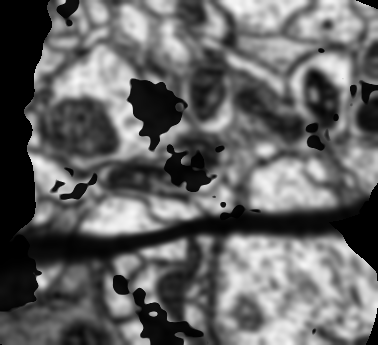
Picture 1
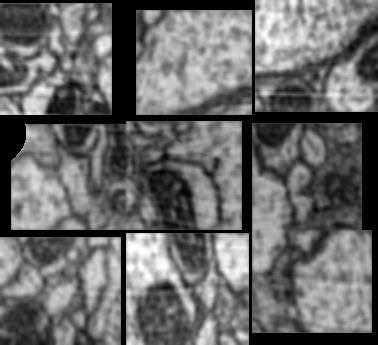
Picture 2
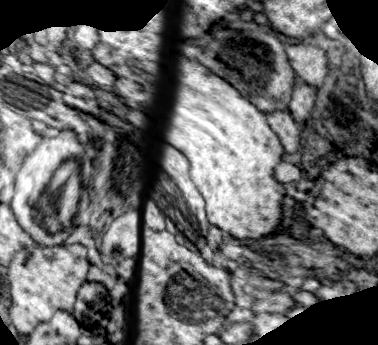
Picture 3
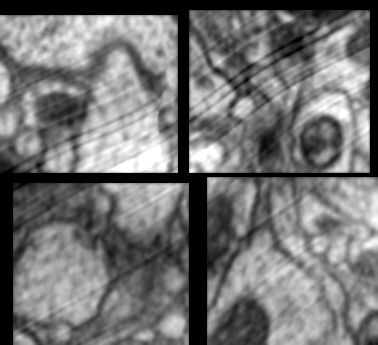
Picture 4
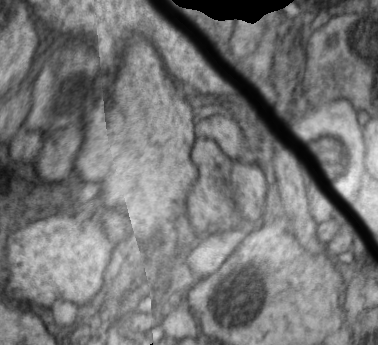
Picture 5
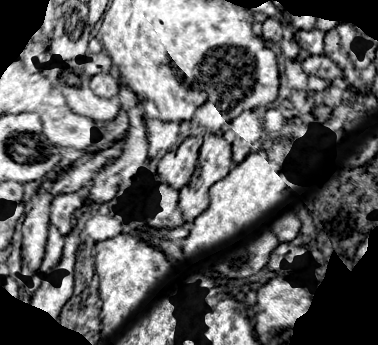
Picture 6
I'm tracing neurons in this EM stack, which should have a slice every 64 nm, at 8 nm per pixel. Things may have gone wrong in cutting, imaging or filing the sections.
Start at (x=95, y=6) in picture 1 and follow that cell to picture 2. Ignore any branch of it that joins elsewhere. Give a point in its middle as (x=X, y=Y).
(x=64, y=337)

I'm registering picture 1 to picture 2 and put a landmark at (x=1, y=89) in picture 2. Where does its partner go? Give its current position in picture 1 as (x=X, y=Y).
(x=369, y=37)

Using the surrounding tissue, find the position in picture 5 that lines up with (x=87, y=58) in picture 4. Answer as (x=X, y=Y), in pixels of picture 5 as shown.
(x=114, y=57)

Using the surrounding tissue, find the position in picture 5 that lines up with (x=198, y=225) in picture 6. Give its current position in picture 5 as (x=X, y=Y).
(x=189, y=132)

